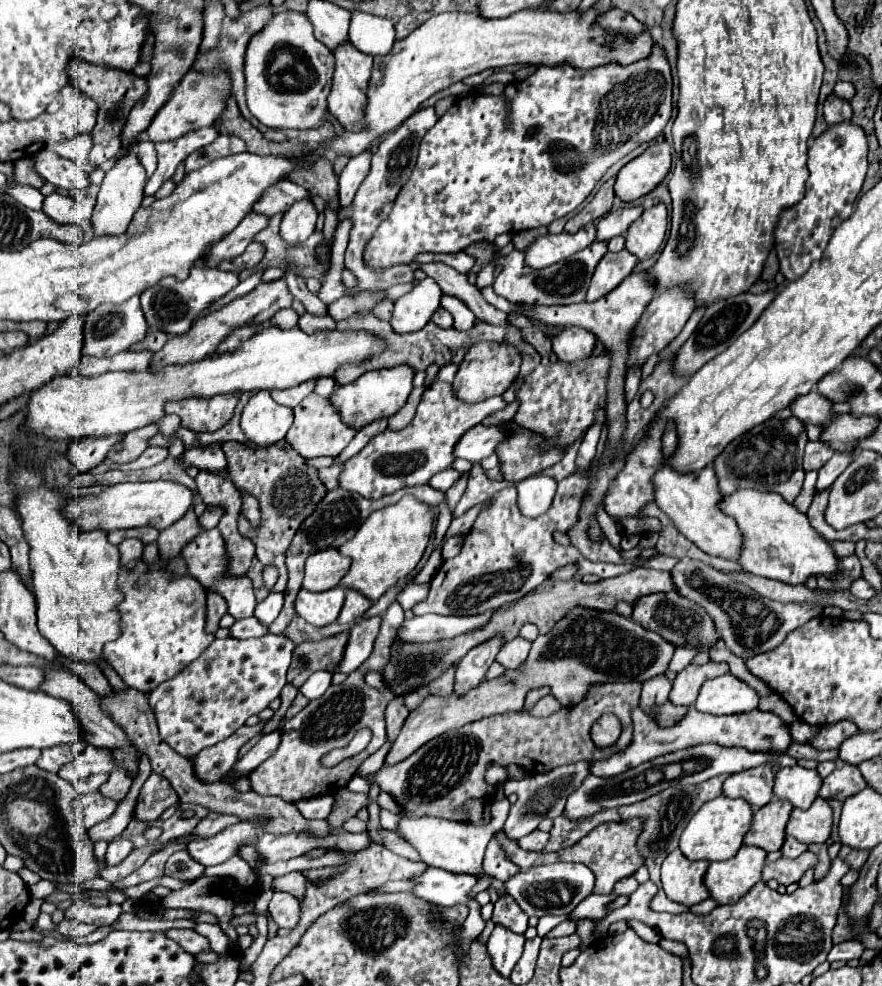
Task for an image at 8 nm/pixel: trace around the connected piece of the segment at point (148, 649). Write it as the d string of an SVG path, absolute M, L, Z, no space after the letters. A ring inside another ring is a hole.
M139 560L133 570L121 568L119 588L123 590L125 598L119 604L119 612L121 612L123 634L105 646L107 662L115 668L115 672L123 678L123 682L129 688L135 688L141 692L151 692L161 682L179 674L185 666L189 666L195 658L199 658L199 654L211 644L211 640L215 640L213 634L205 634L205 594L207 592L203 590L203 586L191 576L173 578L169 572L163 570L163 564L165 562L159 560L153 568L149 568L143 560Z

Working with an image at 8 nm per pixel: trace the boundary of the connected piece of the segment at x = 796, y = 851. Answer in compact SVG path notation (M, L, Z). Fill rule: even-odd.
M787 836L781 852L783 852L783 856L787 856L787 858L797 858L797 856L801 856L803 852L807 852L807 844L795 840L793 836Z

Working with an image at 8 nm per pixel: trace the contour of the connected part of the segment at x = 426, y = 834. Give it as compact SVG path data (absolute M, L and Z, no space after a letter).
M497 800L491 804L491 820L487 824L461 824L441 818L401 818L399 820L399 832L407 838L407 842L421 854L421 860L427 866L443 868L453 874L473 874L479 876L483 872L483 854L487 848L487 842L501 830L505 818L509 814L509 800Z

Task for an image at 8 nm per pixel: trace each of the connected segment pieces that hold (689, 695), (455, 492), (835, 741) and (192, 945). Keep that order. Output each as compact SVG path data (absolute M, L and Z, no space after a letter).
M707 662L703 666L685 666L677 678L671 682L673 688L669 692L669 702L675 706L693 706L699 686L709 680L709 678L717 678L721 674L725 674L729 670L727 664L717 664L717 662Z
M464 475L460 480L457 480L457 482L451 486L451 490L447 492L447 502L449 502L449 508L451 508L451 510L455 508L455 504L459 502L459 498L463 496L463 492L465 492L465 488L467 488L467 483L468 477Z
M842 720L835 724L820 726L818 734L809 740L809 744L817 750L837 749L841 746L841 742L855 732L857 728L851 726L851 721Z
M167 930L165 936L171 938L171 940L175 940L189 954L195 954L195 952L201 952L201 950L209 948L209 940L203 938L203 936L199 936L193 930Z

